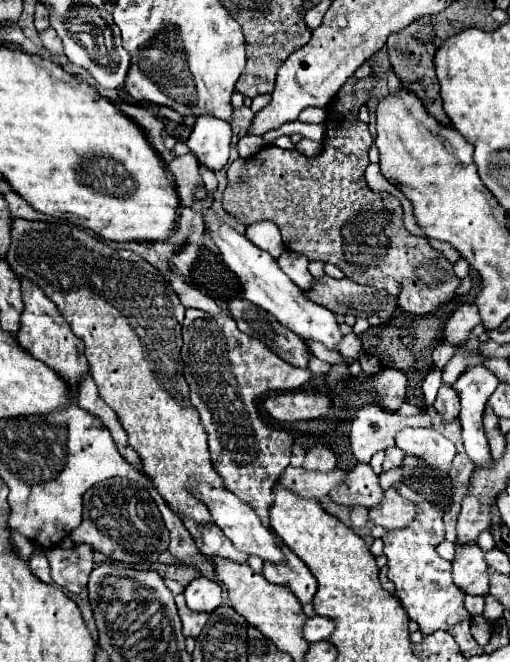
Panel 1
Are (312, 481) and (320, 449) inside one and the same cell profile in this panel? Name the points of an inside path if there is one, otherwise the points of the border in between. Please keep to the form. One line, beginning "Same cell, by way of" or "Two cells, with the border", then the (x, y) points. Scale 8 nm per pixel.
Two cells, with the border (302, 467), (308, 471), (322, 473), (327, 473), (328, 471), (334, 470), (337, 467)

